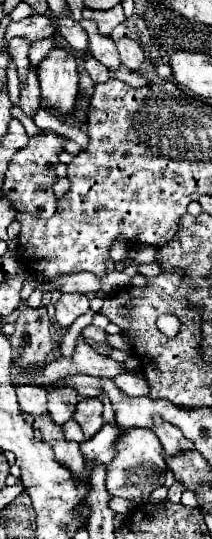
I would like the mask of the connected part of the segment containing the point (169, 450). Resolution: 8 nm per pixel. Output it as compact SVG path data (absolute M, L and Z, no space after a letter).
M156 423L156 427L152 431L158 435L166 455L178 455L178 453L194 451L194 443L190 439L186 439L178 427L172 427L170 423Z

